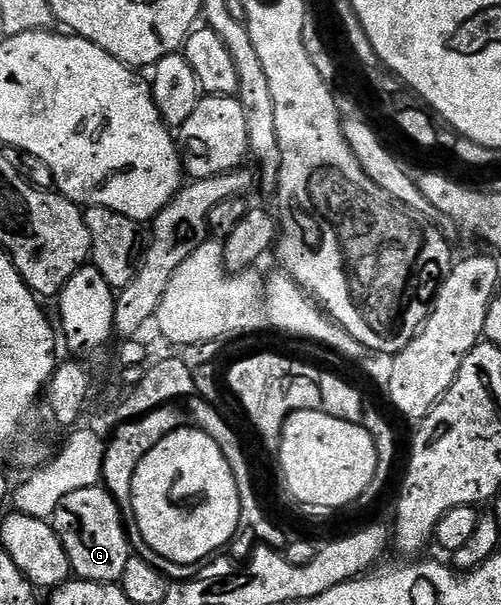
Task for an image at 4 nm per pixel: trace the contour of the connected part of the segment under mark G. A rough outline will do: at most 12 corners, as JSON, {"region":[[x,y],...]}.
{"region":[[97,484],[60,499],[52,524],[75,578],[121,582],[132,550]]}

